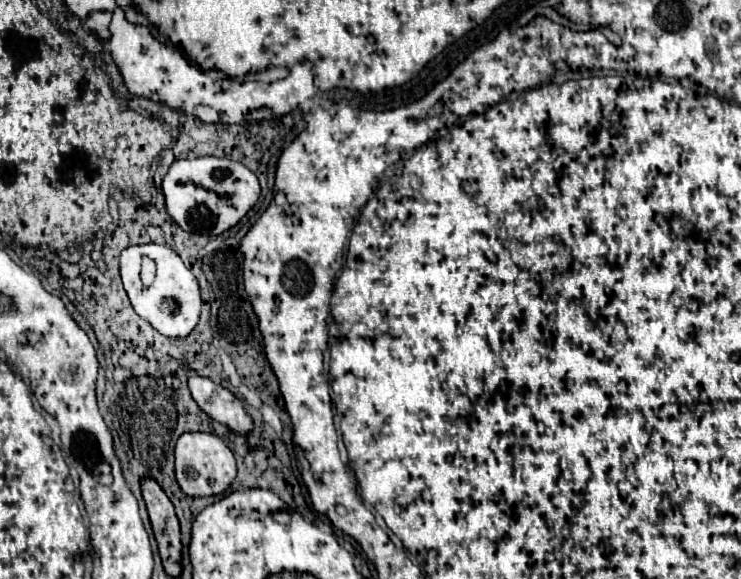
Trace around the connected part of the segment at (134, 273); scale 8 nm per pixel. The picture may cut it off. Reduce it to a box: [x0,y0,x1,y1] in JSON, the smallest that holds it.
[119,243,201,338]

